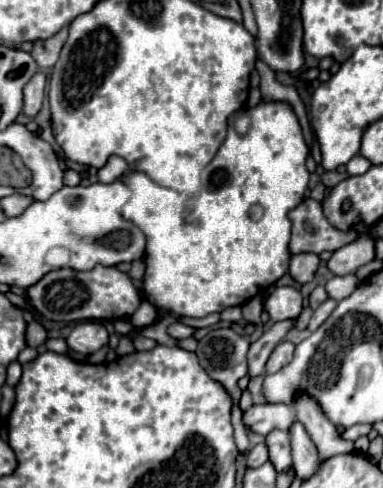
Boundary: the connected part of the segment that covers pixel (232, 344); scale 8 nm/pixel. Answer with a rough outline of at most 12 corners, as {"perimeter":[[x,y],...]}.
{"perimeter":[[211,329],[195,349],[199,365],[233,401],[235,441],[247,449],[239,379],[249,341],[233,329]]}

